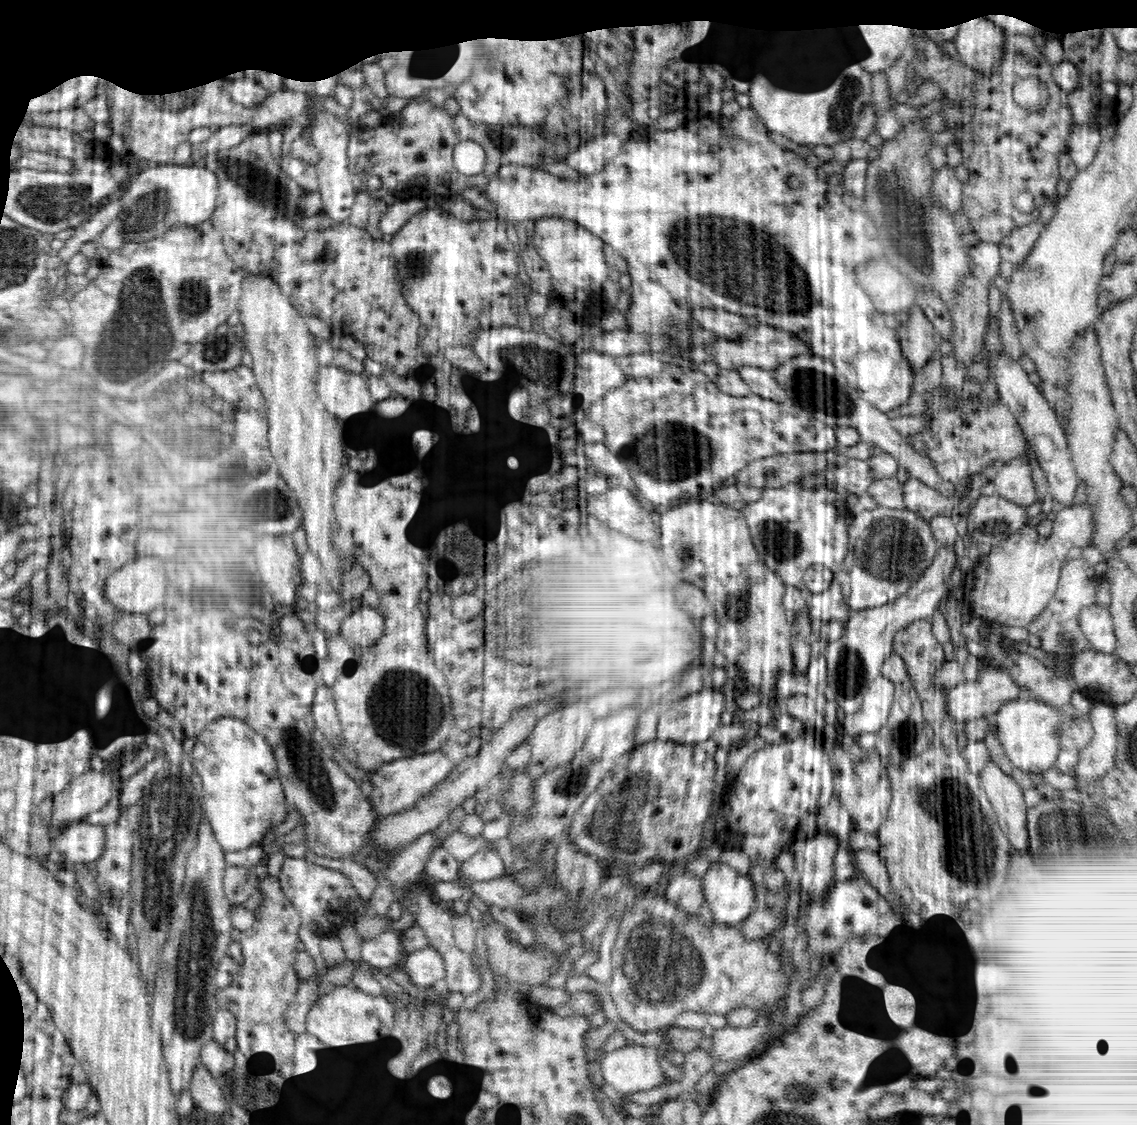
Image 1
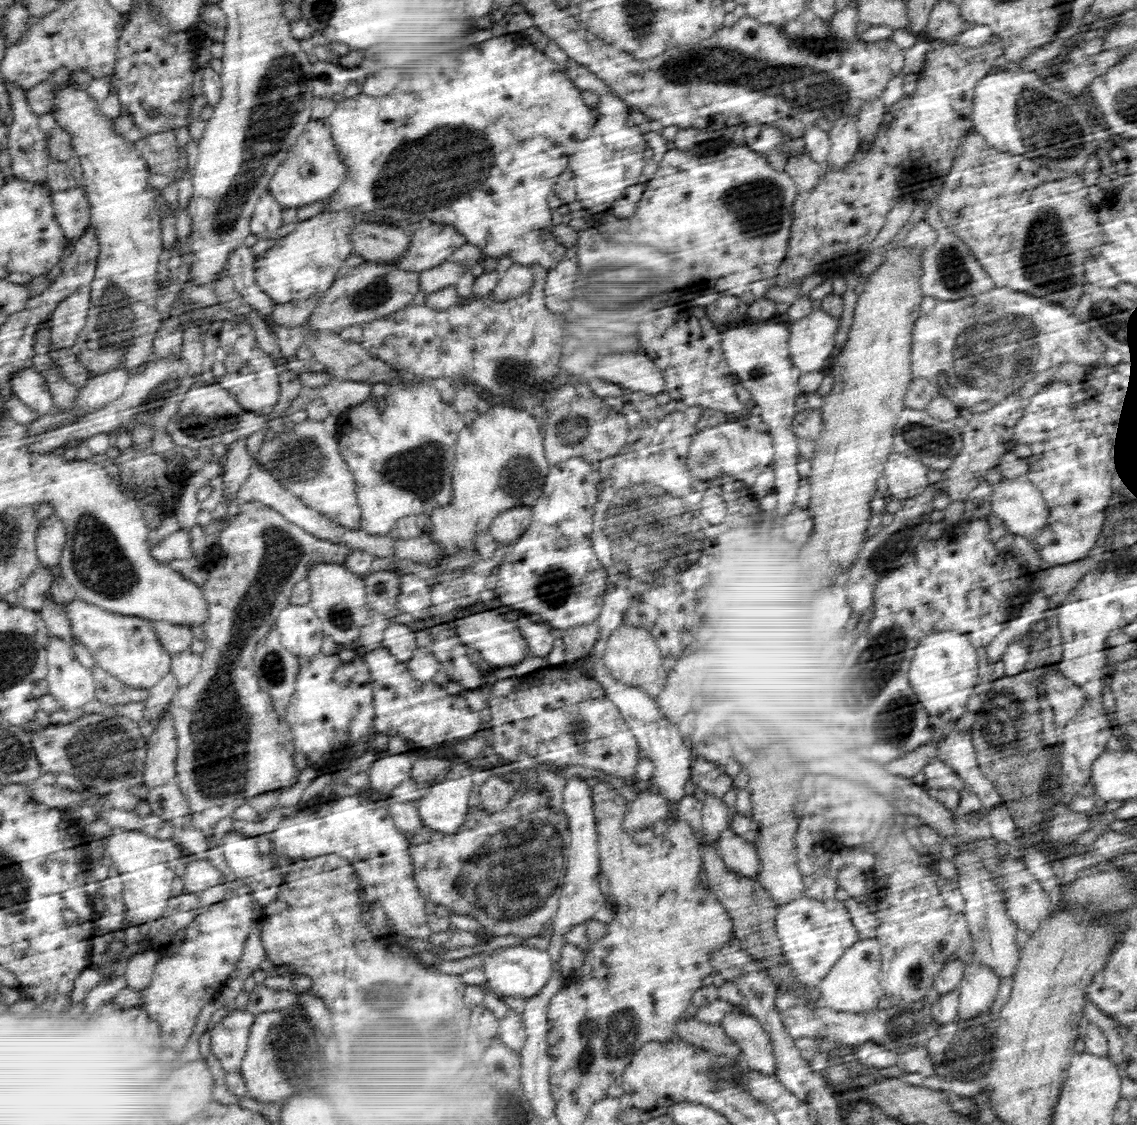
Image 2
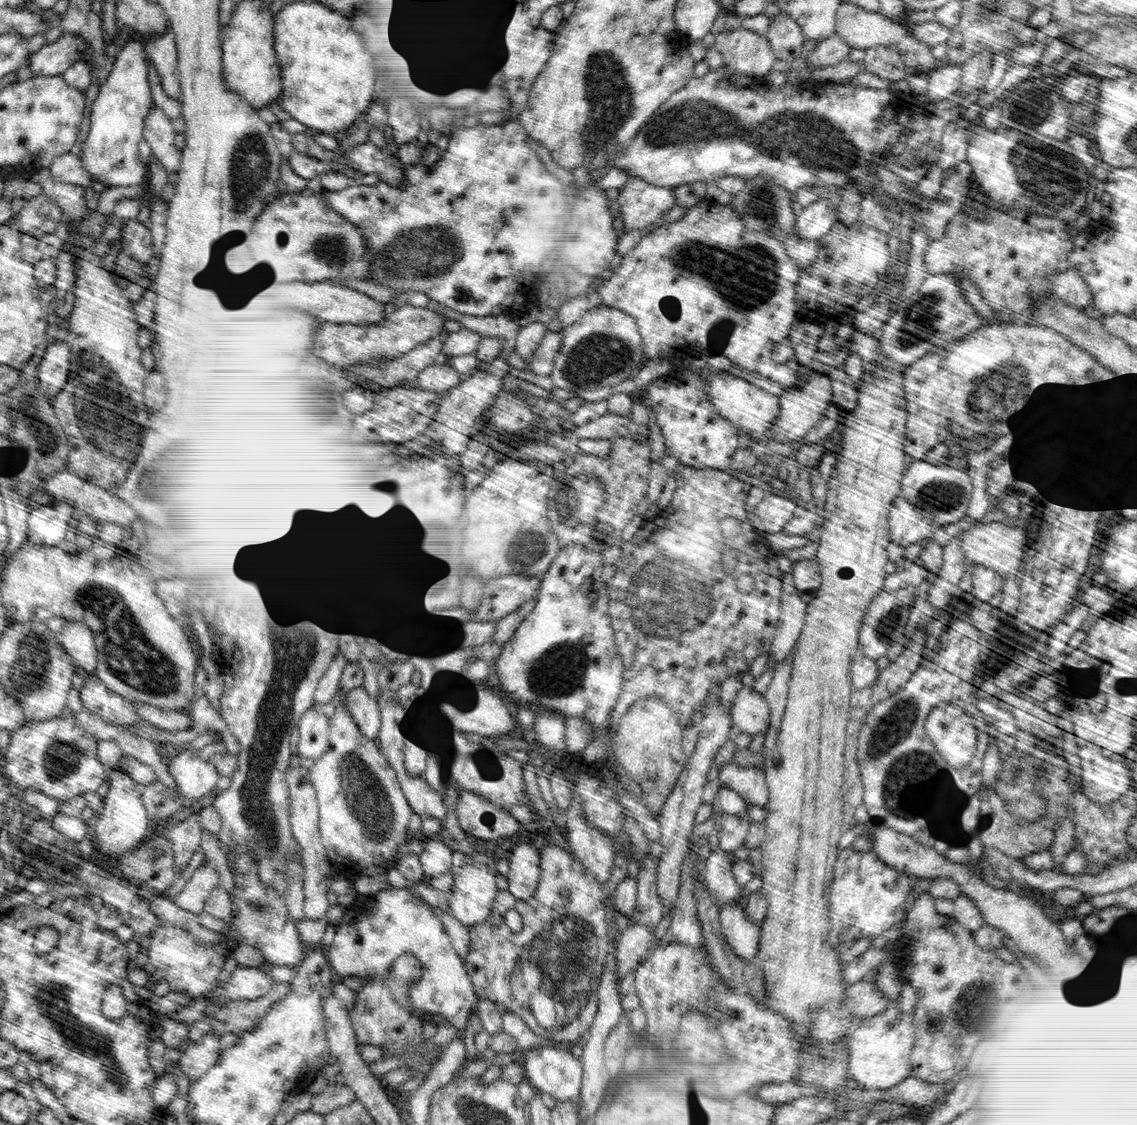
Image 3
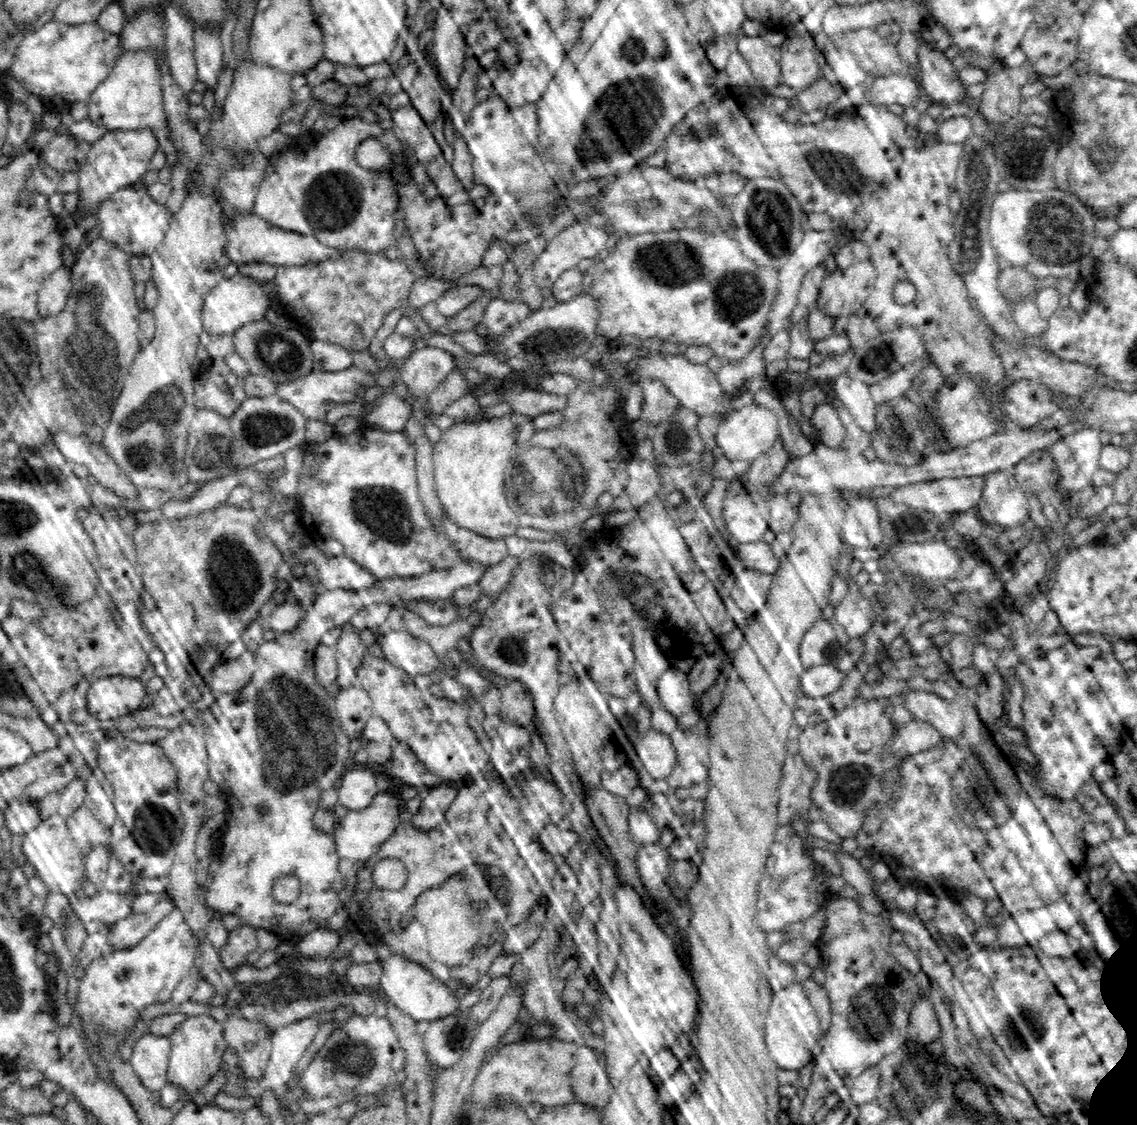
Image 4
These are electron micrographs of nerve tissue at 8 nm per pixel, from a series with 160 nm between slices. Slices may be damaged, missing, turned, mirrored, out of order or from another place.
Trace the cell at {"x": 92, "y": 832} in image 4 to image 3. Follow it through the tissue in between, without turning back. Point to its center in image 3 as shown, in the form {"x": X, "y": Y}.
{"x": 191, "y": 900}

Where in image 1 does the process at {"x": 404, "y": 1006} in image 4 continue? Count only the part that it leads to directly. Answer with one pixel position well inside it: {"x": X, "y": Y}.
{"x": 632, "y": 1068}

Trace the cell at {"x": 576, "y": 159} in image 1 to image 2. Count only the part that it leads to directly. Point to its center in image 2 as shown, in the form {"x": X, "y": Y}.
{"x": 611, "y": 158}

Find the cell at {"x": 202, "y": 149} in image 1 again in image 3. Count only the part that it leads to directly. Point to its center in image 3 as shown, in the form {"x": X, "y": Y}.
{"x": 861, "y": 29}

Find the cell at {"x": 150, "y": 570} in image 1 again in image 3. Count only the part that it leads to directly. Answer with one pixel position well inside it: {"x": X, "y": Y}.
{"x": 990, "y": 544}

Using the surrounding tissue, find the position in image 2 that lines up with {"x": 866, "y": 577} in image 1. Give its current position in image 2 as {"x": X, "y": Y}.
{"x": 325, "y": 492}

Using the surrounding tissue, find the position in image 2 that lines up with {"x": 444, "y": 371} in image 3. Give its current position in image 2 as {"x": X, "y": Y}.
{"x": 437, "y": 298}

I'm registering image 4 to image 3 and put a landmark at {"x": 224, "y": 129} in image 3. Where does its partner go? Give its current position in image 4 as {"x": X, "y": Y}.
{"x": 255, "y": 75}

